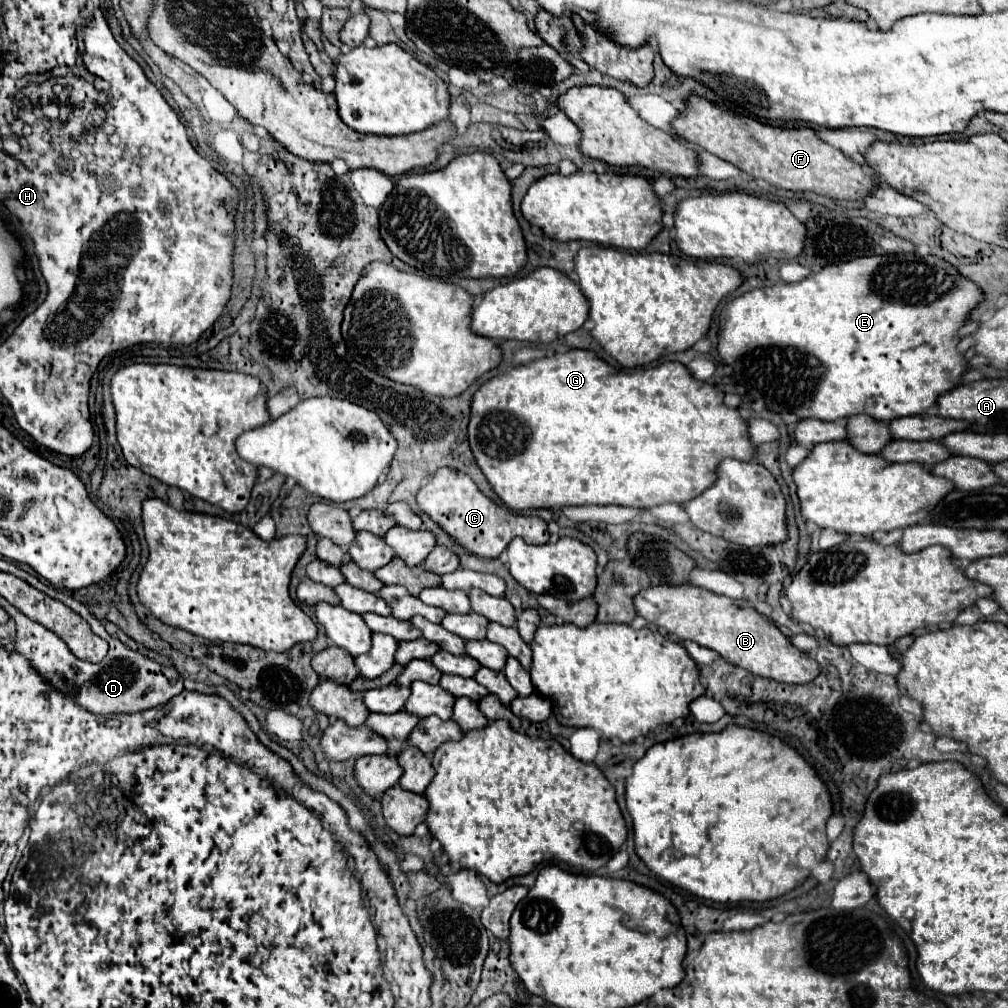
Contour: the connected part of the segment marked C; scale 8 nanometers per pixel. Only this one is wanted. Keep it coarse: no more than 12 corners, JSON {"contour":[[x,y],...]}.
{"contour":[[438,469],[418,507],[470,555],[498,559],[514,537],[548,541],[546,521]]}

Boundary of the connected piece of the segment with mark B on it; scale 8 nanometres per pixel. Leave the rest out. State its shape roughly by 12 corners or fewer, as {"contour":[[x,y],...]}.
{"contour":[[658,585],[636,613],[752,675],[808,683],[818,663],[756,609]]}

